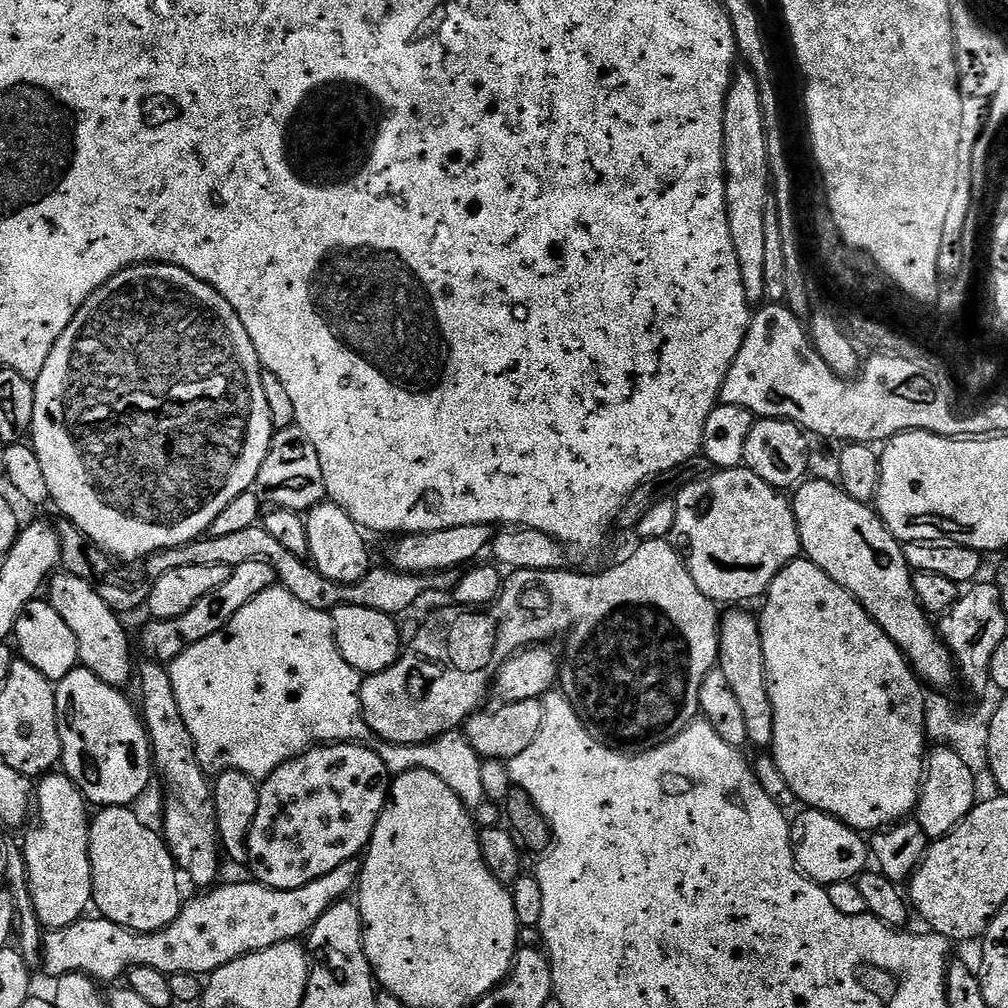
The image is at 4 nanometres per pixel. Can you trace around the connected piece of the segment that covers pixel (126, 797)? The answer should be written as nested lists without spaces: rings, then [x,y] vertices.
[[[77,666],[74,670],[70,670],[70,674],[66,674],[66,678],[55,681],[56,690],[56,713],[58,714],[58,734],[62,738],[62,761],[63,775],[68,776],[78,786],[80,793],[84,795],[84,799],[89,805],[99,806],[100,808],[122,808],[125,806],[135,805],[135,800],[143,794],[151,782],[152,776],[154,780],[154,761],[152,758],[152,743],[148,740],[148,732],[144,729],[144,722],[141,713],[138,711],[137,705],[132,704],[123,695],[121,689],[110,686],[106,682],[102,682],[102,678],[98,678],[98,674],[94,674],[88,668]]]

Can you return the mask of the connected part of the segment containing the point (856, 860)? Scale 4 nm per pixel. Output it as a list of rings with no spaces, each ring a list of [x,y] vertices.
[[[801,811],[797,820],[791,821],[792,849],[796,865],[815,884],[825,886],[843,880],[855,881],[870,864],[870,844],[856,829],[846,826],[838,818],[825,812]]]

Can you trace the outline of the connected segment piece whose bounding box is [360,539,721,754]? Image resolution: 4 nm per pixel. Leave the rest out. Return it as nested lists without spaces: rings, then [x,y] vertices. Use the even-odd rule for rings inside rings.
[[[667,539],[645,540],[637,543],[638,546],[625,558],[621,564],[608,568],[605,572],[572,572],[573,570],[515,570],[512,576],[503,581],[500,595],[496,597],[491,606],[483,610],[473,610],[468,606],[451,606],[452,608],[440,608],[416,633],[412,641],[407,641],[406,647],[400,656],[386,670],[382,670],[373,676],[364,676],[360,681],[360,714],[364,717],[369,733],[377,736],[377,741],[385,744],[427,744],[430,740],[436,740],[443,732],[451,732],[459,729],[469,717],[475,715],[480,704],[493,687],[496,674],[507,660],[521,652],[523,648],[531,648],[534,644],[552,642],[555,636],[564,636],[568,632],[568,649],[562,652],[562,659],[558,664],[558,688],[563,692],[574,706],[574,710],[580,716],[580,720],[588,731],[597,740],[617,749],[627,750],[633,754],[643,752],[650,748],[657,748],[660,744],[672,740],[682,730],[686,730],[693,720],[697,719],[700,711],[698,702],[698,690],[702,690],[702,681],[706,674],[717,667],[720,659],[720,618],[718,605],[698,586],[694,586],[694,578],[690,578],[688,567],[684,564],[684,558],[676,551],[675,547]]]

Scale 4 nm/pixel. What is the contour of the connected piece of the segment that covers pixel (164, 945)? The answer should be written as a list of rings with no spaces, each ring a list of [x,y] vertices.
[[[359,859],[347,860],[338,870],[330,870],[330,874],[322,874],[322,878],[306,882],[306,886],[298,886],[298,890],[274,890],[259,882],[221,883],[196,894],[200,896],[189,904],[187,901],[178,916],[157,932],[135,932],[92,914],[75,920],[70,926],[45,931],[42,969],[49,978],[80,972],[97,982],[123,981],[130,969],[138,966],[158,970],[168,977],[194,974],[204,978],[226,966],[226,962],[234,962],[234,958],[278,946],[278,942],[307,937],[314,922],[318,922],[330,906],[353,895],[361,867]]]

